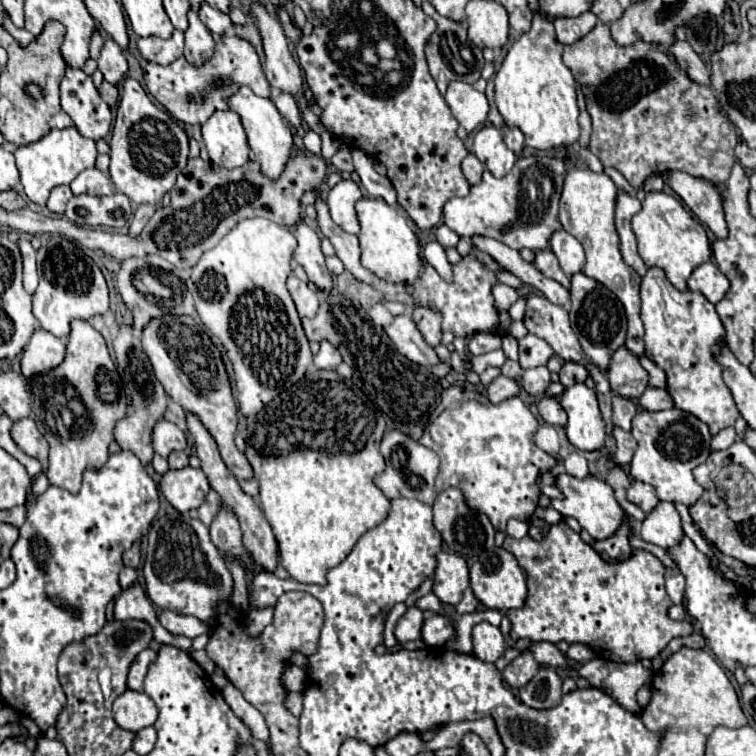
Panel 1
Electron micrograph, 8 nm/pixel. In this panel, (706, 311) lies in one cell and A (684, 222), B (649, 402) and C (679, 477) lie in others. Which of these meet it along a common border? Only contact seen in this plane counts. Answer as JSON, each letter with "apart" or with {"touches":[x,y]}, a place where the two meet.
{"A":{"touches":[668,278]},"B":{"touches":[670,398]},"C":{"touches":[696,417]}}

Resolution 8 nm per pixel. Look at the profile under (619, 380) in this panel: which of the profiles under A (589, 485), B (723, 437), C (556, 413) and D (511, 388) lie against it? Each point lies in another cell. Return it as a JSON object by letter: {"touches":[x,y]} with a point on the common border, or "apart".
{"A":"apart","B":"apart","C":"apart","D":"apart"}

